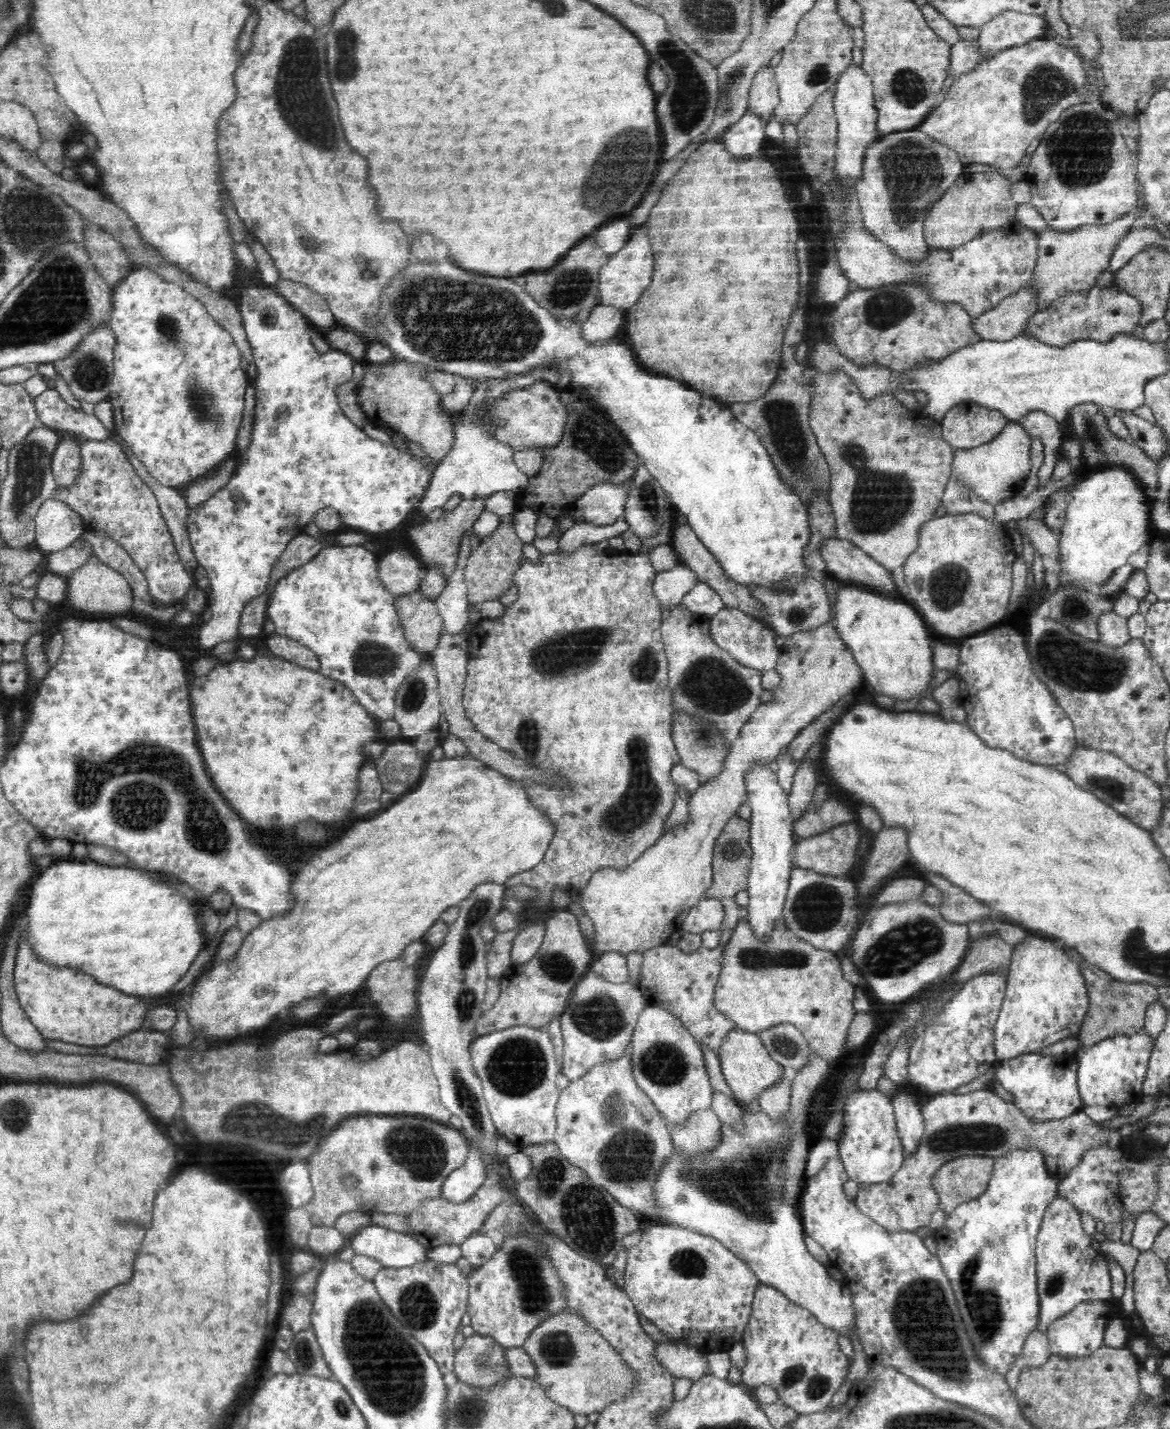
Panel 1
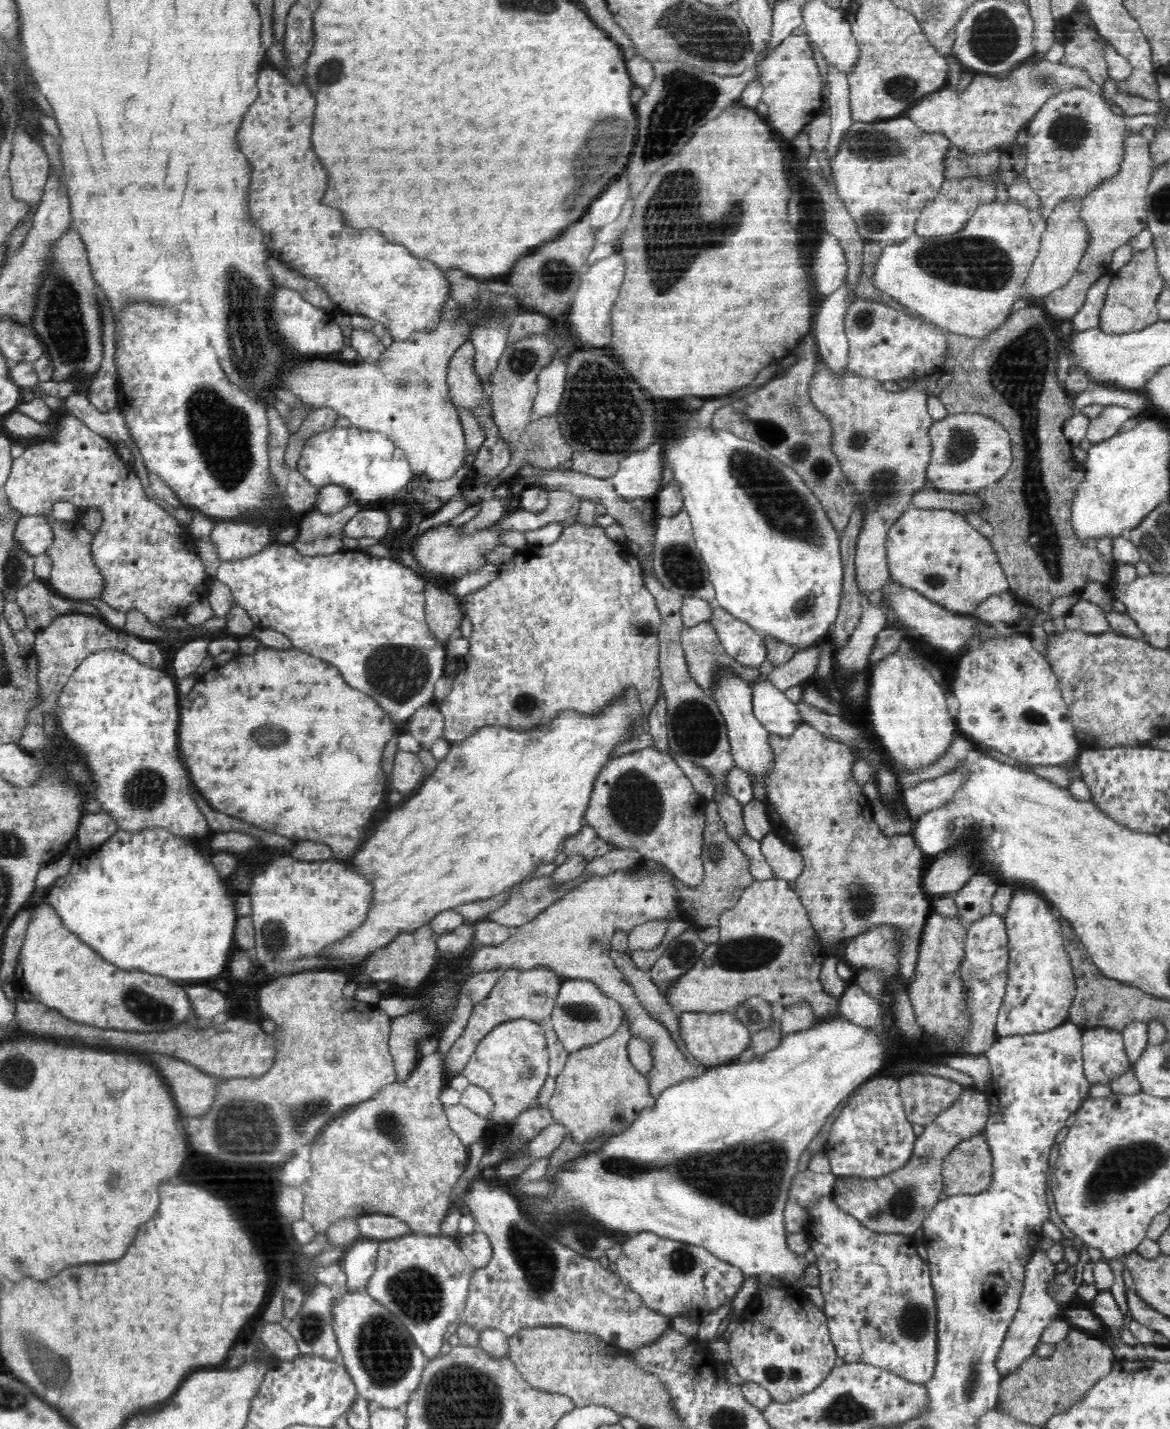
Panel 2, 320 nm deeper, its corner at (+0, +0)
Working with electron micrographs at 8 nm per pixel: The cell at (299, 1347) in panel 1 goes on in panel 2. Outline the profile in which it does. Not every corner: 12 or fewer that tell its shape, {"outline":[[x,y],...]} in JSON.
{"outline":[[317,1283],[281,1325],[300,1354],[339,1359],[332,1290]]}

